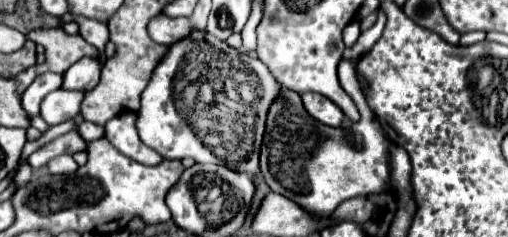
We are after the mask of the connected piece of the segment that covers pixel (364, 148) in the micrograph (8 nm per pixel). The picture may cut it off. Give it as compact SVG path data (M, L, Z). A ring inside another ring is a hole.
M342 59L337 74L341 87L348 91L359 110L360 121L346 129L316 123L306 113L300 95L282 89L270 107L260 151L260 171L268 187L278 195L294 199L294 203L306 207L310 215L322 215L322 219L326 219L342 201L378 193L390 185L388 162L382 161L389 154L388 139L360 93L354 63Z

